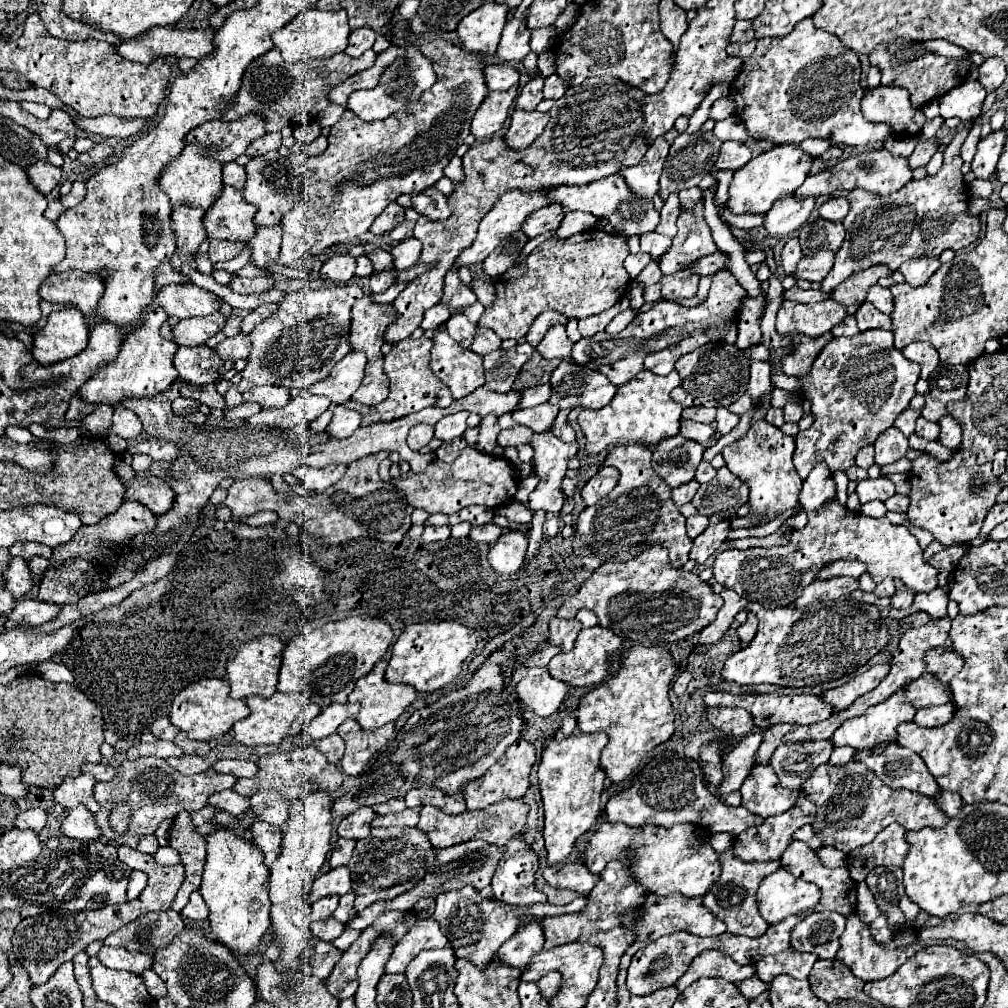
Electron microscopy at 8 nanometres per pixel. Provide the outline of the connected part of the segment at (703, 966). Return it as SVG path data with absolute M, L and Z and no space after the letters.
M706 951L700 957L694 957L688 971L678 979L676 989L684 991L700 977L718 977L730 983L740 983L750 979L754 973L756 973L754 965L738 965L722 951Z

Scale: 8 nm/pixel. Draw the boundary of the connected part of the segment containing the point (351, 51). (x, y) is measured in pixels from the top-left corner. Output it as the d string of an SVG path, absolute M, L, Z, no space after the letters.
M370 27L356 29L356 31L350 33L350 41L348 41L348 47L346 47L344 53L350 55L350 57L358 57L374 45L374 39L376 39L376 33Z

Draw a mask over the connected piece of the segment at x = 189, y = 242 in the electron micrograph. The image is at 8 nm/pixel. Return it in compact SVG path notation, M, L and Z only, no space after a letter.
M178 205L178 209L172 211L172 229L176 233L176 245L184 253L196 253L202 241L208 237L202 225L202 217L202 209L194 209L188 205Z

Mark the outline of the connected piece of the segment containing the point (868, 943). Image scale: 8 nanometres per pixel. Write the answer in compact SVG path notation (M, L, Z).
M852 913L846 921L846 929L840 937L840 951L838 951L838 959L848 965L856 977L864 979L864 981L874 981L874 979L884 979L884 977L890 977L902 963L906 963L914 953L918 953L924 945L924 941L916 941L916 945L912 945L910 949L896 949L894 943L882 947L882 945L876 945L868 927L864 927L864 923Z

